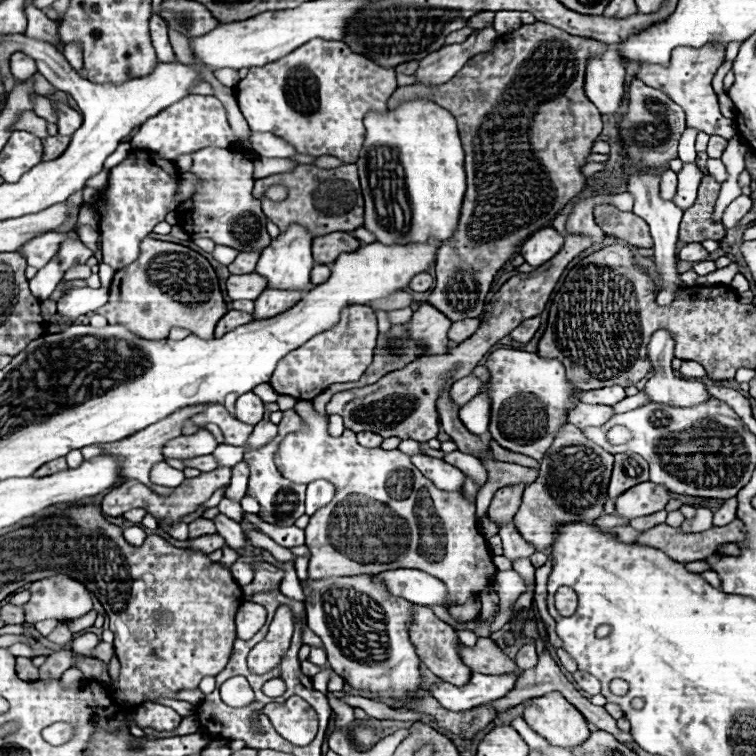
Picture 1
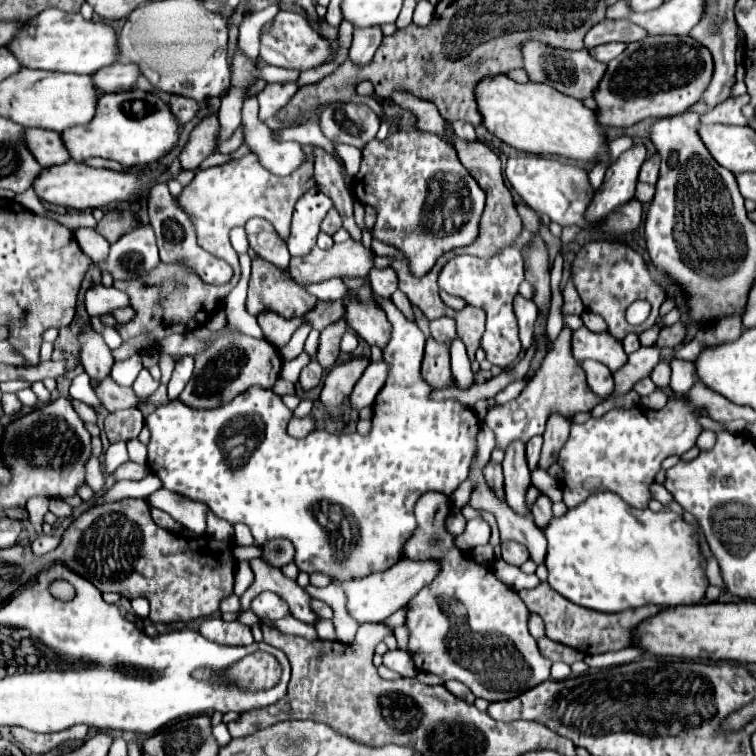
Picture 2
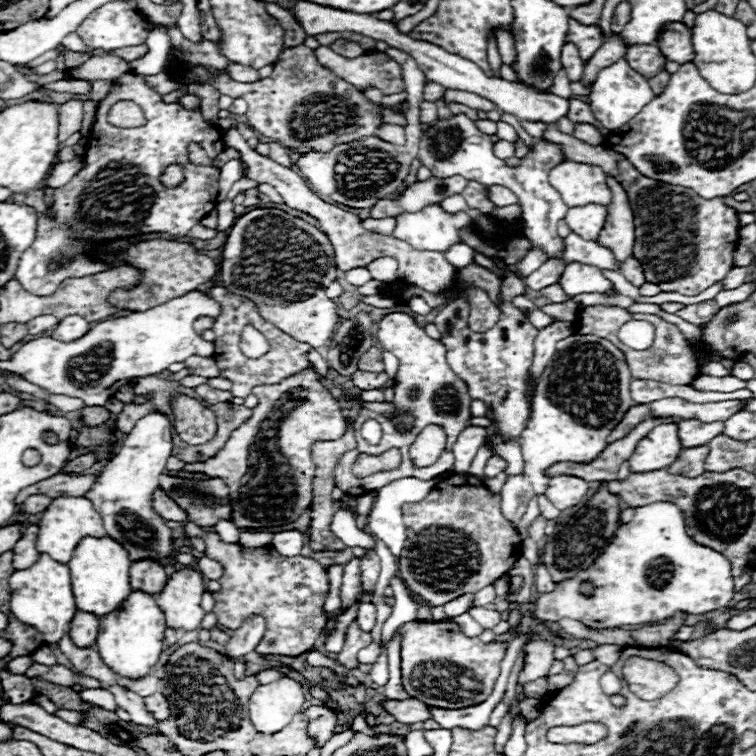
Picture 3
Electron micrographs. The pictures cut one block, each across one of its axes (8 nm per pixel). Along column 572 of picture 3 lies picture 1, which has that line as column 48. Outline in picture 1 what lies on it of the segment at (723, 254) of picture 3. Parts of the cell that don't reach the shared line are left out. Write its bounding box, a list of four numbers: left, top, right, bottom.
[42,136,70,162]

